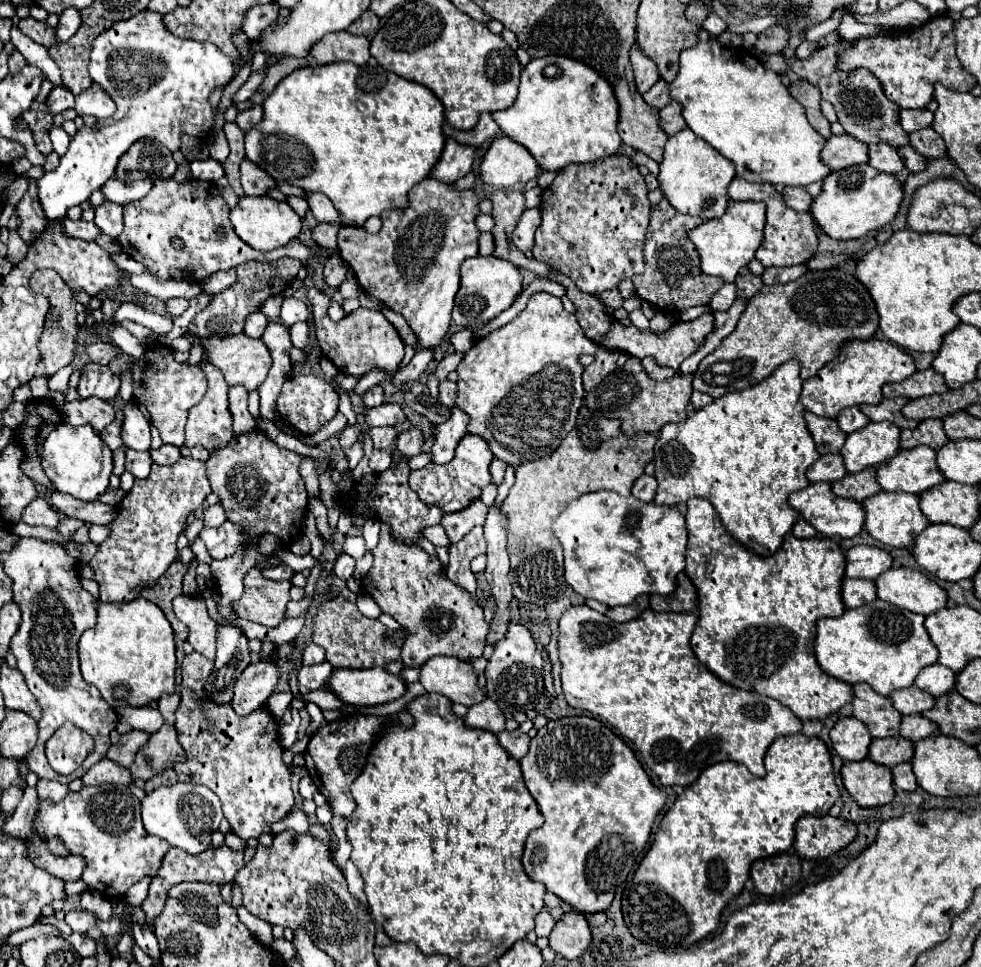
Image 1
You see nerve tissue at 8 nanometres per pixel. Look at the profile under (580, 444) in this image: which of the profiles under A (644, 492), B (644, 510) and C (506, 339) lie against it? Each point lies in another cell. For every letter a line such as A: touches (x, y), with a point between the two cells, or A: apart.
A: touches (635, 481)
B: touches (564, 509)
C: touches (559, 444)

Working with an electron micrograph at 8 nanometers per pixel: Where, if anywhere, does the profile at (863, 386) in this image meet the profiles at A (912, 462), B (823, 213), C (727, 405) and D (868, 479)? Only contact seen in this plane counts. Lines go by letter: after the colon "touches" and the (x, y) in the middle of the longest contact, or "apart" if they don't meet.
A: apart
B: apart
C: touches (799, 397)
D: apart

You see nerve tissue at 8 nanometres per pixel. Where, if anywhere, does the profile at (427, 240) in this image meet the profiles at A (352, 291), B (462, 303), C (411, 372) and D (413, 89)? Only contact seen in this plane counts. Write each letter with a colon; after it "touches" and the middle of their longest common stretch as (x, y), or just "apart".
A: touches (358, 282)
B: touches (459, 284)
C: touches (425, 348)
D: touches (408, 199)

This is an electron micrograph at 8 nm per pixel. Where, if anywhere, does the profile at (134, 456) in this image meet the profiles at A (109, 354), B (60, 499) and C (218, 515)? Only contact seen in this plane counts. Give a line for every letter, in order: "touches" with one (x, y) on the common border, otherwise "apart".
A: apart
B: apart
C: apart

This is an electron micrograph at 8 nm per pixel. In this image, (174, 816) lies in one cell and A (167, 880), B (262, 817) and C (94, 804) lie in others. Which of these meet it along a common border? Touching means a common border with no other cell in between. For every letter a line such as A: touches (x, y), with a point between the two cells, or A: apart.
A: touches (187, 851)
B: touches (211, 789)
C: touches (150, 833)

